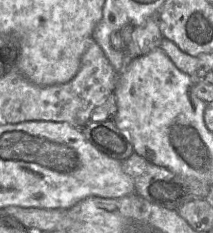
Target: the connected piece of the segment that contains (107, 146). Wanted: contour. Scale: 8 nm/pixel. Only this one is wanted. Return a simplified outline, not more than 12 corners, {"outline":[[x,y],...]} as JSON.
{"outline":[[113,121],[78,128],[107,156],[124,161],[134,153],[126,131]]}

